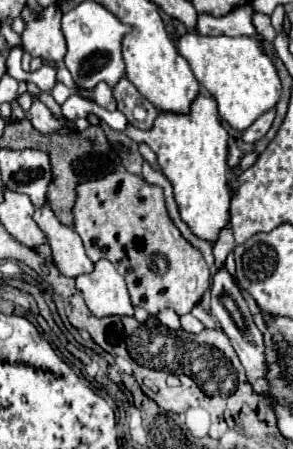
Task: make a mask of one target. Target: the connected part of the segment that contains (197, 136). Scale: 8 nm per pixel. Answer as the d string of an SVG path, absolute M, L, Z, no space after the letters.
M200 94L190 114L160 112L154 126L146 132L128 130L128 138L146 142L158 156L160 170L174 186L174 198L180 218L188 224L194 236L214 244L220 230L230 222L230 192L228 192L228 134L218 120L216 102L208 94Z

